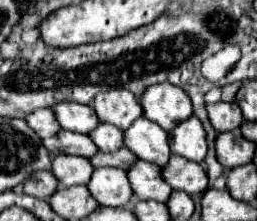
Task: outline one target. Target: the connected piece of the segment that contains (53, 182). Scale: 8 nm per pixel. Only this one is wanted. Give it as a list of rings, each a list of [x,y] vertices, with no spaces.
[[[35,171],[31,177],[23,183],[23,191],[37,199],[49,199],[57,189],[57,179],[51,171]]]

